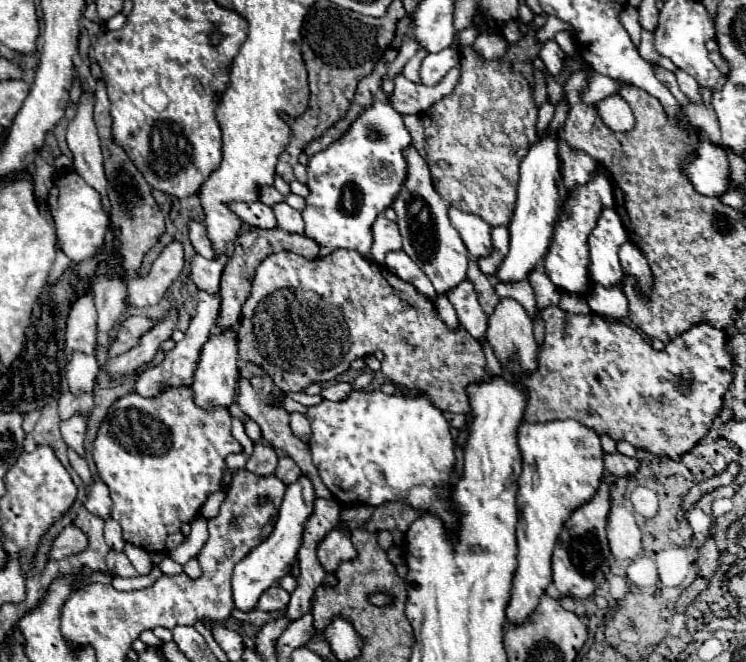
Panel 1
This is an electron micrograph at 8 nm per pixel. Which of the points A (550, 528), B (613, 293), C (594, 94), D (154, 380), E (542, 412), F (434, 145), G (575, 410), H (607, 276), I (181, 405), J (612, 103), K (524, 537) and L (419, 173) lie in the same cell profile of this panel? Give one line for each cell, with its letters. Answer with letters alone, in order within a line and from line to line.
A K
B
C
D
E G
F
H
I
J
L

